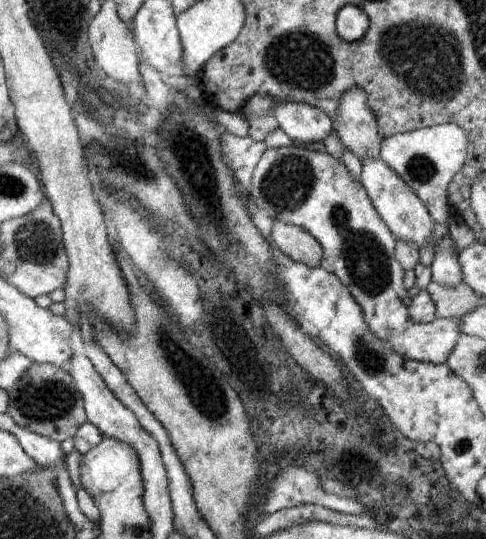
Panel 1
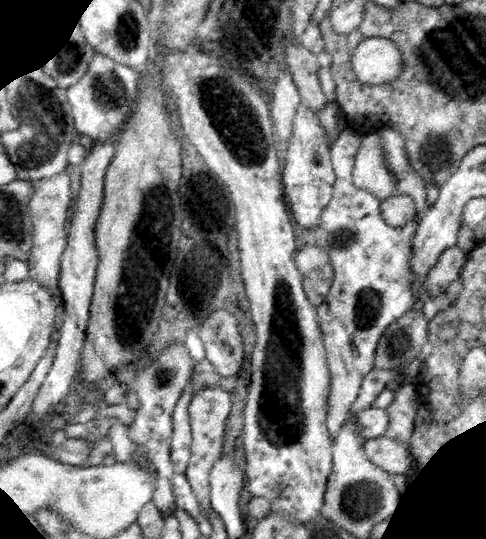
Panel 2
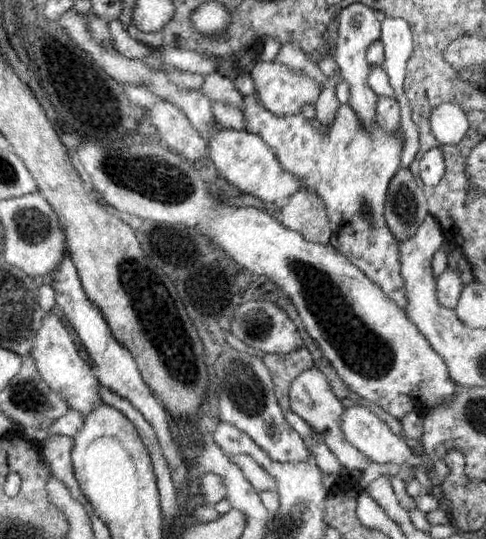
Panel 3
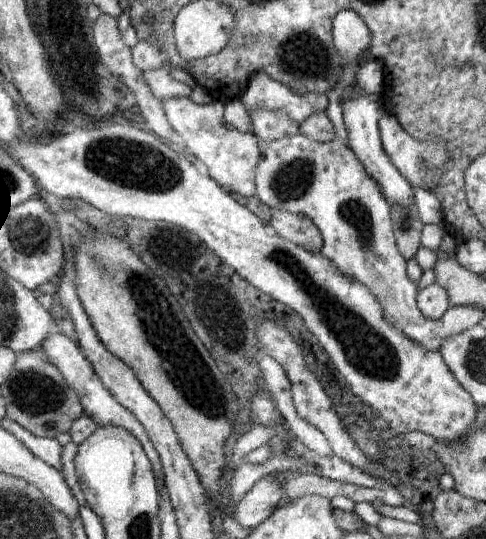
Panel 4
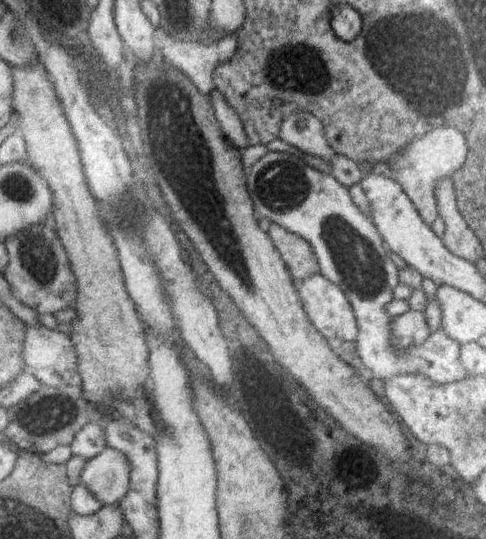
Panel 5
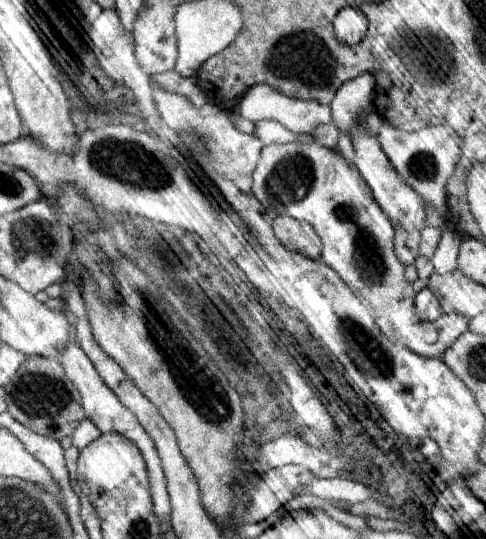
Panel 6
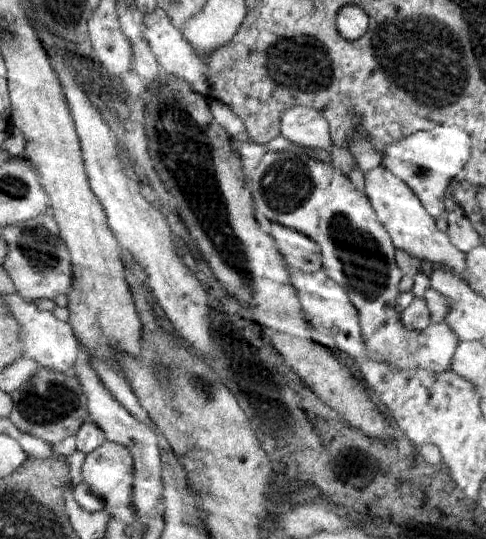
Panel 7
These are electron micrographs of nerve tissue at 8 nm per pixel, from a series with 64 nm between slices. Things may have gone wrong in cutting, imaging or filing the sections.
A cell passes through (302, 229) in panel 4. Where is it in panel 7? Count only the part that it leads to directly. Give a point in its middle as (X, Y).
(298, 250)

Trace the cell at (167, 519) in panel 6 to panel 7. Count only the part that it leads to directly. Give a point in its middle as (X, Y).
(119, 426)

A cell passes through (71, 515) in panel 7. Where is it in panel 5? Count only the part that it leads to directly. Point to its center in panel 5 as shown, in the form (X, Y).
(107, 525)

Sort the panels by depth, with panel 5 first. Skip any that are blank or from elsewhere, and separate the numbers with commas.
5, 7, 1, 6, 4, 2, 3

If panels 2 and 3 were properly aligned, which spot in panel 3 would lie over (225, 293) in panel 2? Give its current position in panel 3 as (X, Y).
(241, 296)

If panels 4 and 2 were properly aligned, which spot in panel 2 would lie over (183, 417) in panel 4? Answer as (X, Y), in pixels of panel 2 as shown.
(99, 337)

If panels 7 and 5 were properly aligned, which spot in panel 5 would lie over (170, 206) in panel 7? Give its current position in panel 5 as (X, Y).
(169, 206)

